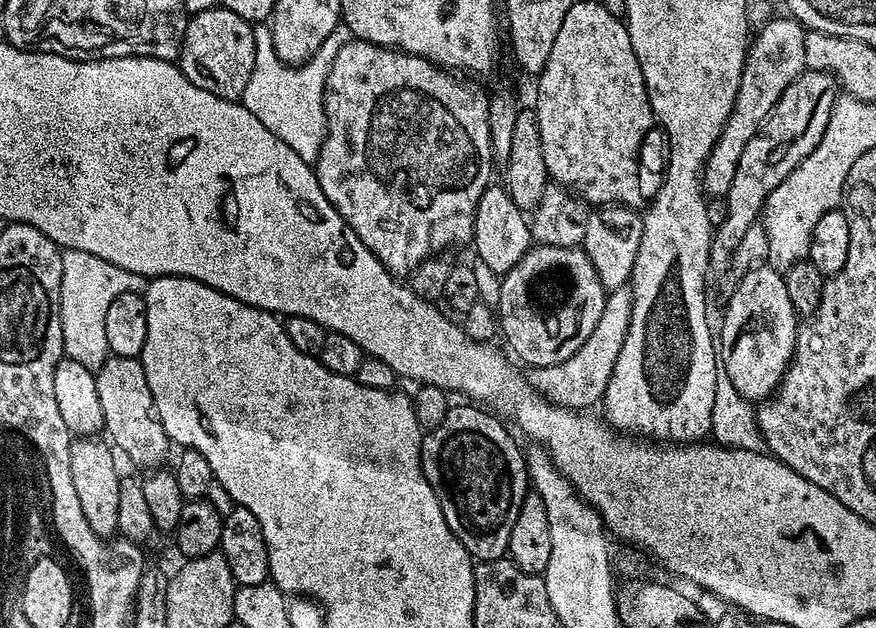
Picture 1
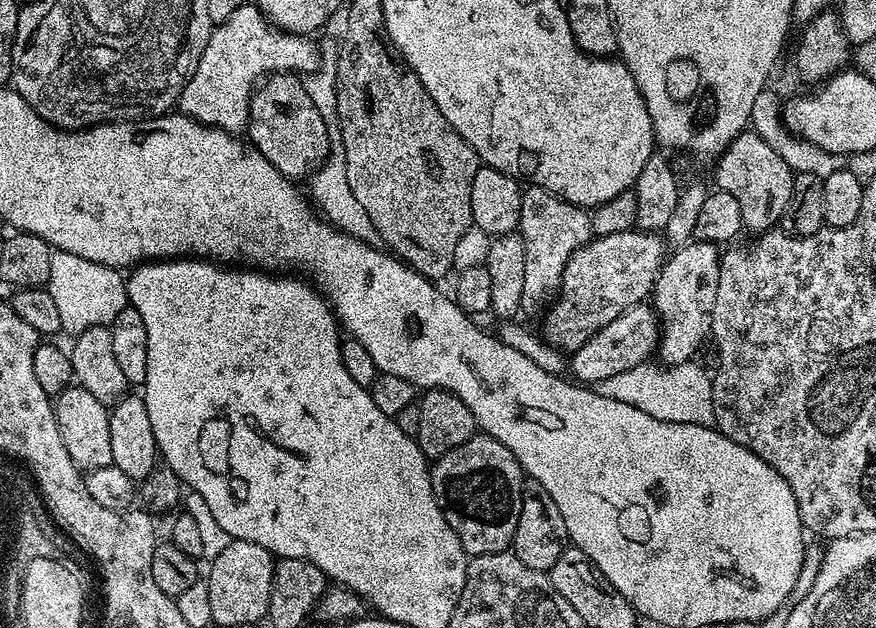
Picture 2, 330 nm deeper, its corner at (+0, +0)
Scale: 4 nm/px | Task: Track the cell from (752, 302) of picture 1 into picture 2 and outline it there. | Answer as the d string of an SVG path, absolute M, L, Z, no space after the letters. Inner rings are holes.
M753 130L741 132L724 152L716 164L715 187L732 194L741 207L740 223L752 234L763 234L773 227L772 200L786 202L792 193L793 169L774 152Z

